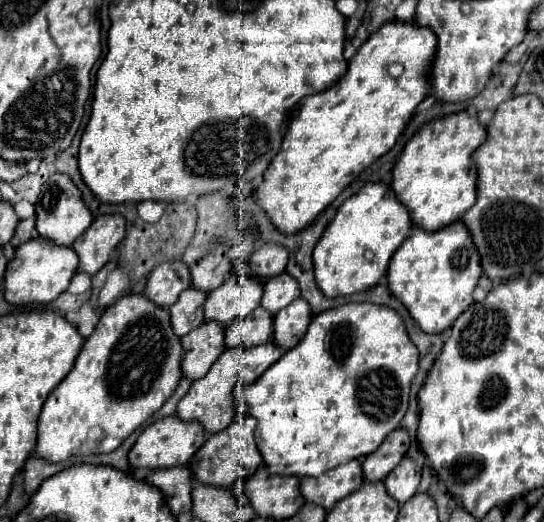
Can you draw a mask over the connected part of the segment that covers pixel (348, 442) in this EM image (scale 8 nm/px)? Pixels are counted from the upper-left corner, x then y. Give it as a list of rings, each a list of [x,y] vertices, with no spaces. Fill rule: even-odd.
[[[345,303],[315,315],[301,343],[285,351],[281,361],[273,363],[265,375],[237,393],[237,399],[245,403],[249,415],[257,419],[255,441],[269,471],[317,477],[351,459],[369,455],[401,425],[409,407],[411,381],[417,371],[419,351],[409,339],[403,319],[395,309],[375,303]]]

